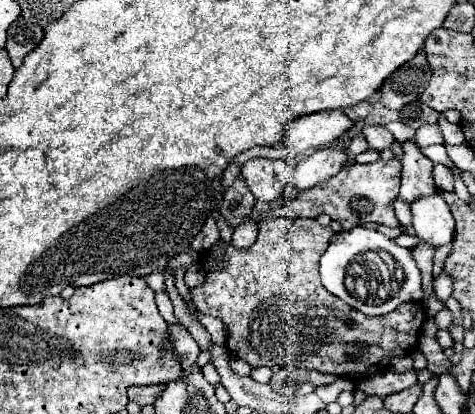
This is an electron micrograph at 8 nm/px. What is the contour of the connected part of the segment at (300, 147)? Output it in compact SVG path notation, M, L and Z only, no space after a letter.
M343 109L303 115L293 121L289 133L283 137L283 143L292 153L299 155L309 149L325 149L333 145L353 127L355 123L345 115Z

